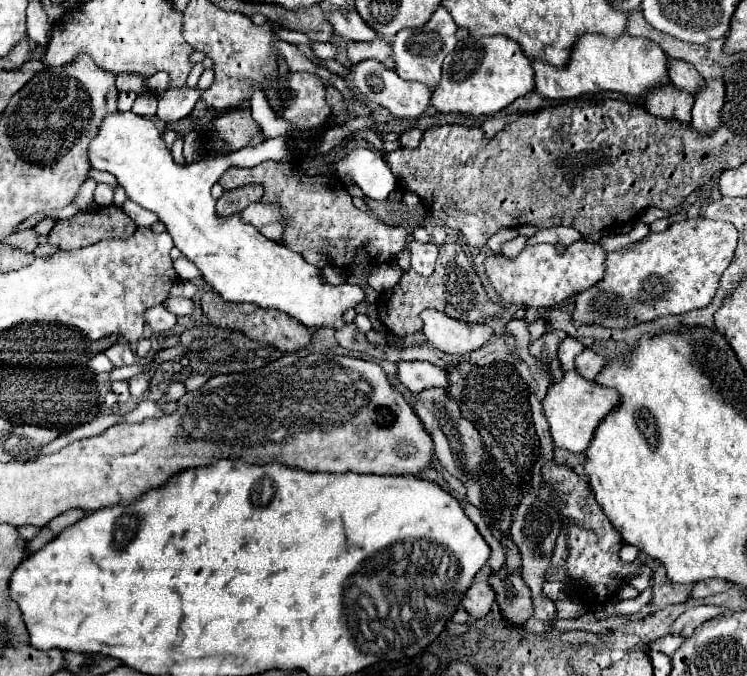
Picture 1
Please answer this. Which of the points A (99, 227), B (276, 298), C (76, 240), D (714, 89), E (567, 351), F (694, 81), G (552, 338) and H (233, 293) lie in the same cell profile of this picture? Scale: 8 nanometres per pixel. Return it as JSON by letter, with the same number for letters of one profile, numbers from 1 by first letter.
{"A":1,"B":2,"C":1,"D":3,"E":4,"F":5,"G":6,"H":2}

